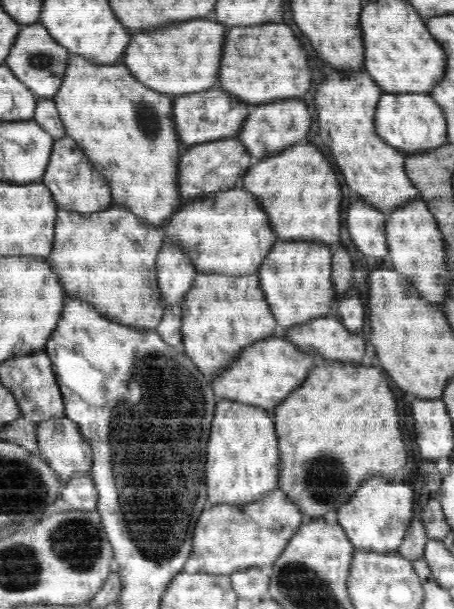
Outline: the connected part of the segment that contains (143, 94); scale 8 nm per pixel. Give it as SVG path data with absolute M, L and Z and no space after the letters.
M71 53L63 83L53 96L56 109L66 134L74 139L84 154L90 158L95 169L103 174L110 186L113 203L125 207L148 227L160 228L170 222L181 210L179 191L179 132L172 120L172 108L175 106L173 95L156 92L140 84L127 65L122 62L96 64L80 55Z

